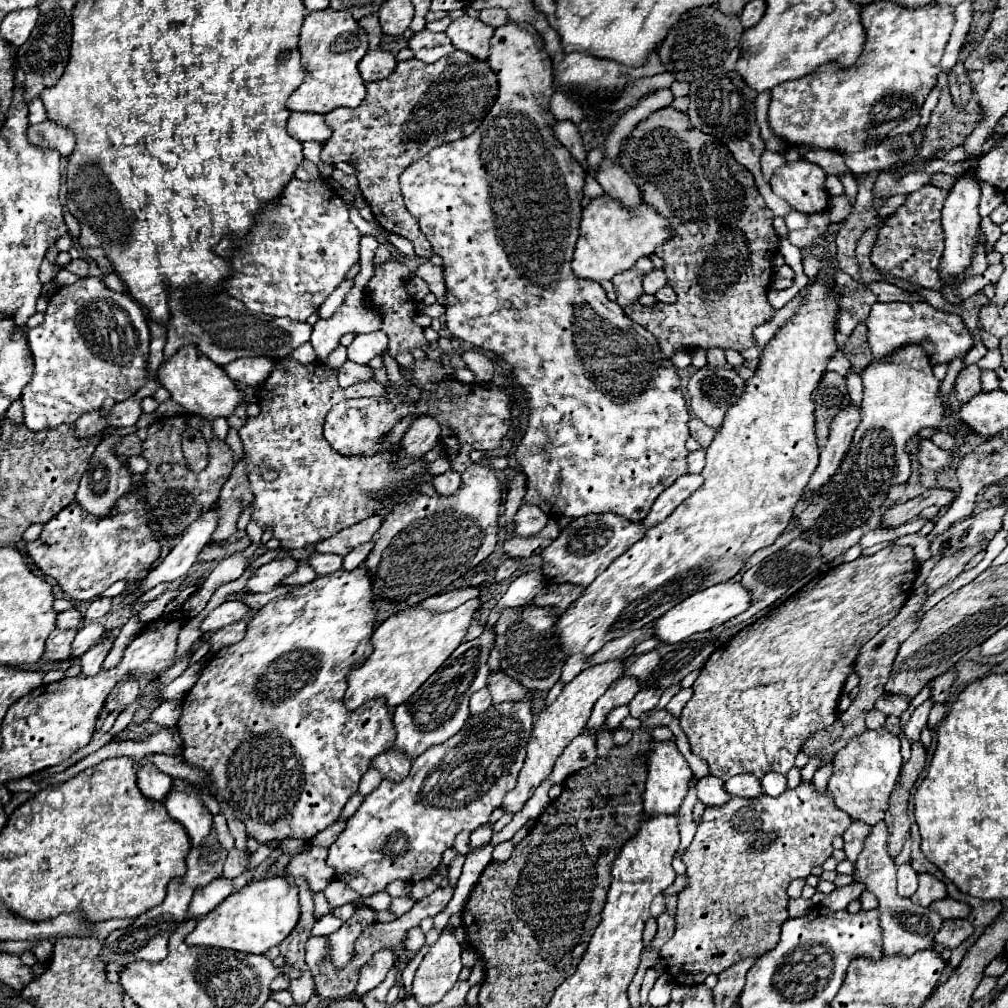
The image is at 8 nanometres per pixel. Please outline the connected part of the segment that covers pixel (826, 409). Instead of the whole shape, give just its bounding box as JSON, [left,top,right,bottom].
[813,372,851,446]

